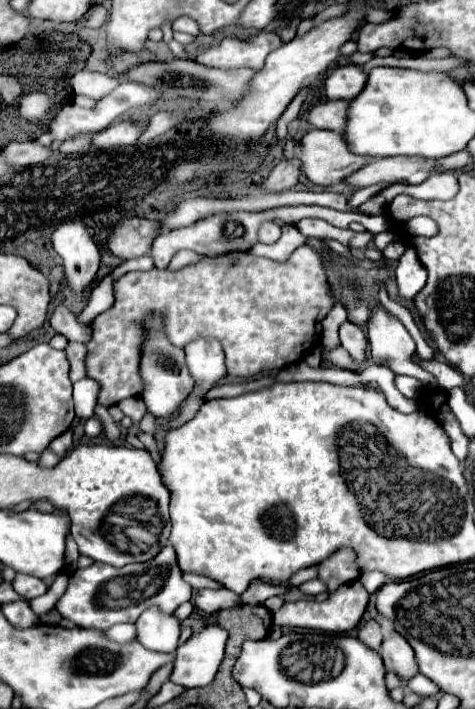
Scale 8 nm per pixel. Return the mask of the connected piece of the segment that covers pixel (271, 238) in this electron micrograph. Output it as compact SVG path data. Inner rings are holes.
M266 221L262 227L260 227L260 243L276 243L280 239L280 225L274 223L274 221Z

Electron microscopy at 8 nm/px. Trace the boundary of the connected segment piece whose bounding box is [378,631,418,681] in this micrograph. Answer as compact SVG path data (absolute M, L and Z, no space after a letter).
M390 633L390 637L386 637L378 649L378 653L384 659L384 665L390 671L396 671L402 681L408 681L412 675L418 673L418 665L414 659L414 651L408 645L408 641L404 637L400 637L400 633Z

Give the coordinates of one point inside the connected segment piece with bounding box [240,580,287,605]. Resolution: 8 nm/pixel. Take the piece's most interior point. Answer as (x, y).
(256, 594)

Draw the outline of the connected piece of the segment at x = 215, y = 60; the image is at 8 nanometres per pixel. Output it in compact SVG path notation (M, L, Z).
M260 31L258 35L246 41L236 37L226 37L218 47L210 47L196 61L220 69L236 69L236 67L262 69L268 53L280 45L282 45L280 37L276 33L266 33L266 31Z

